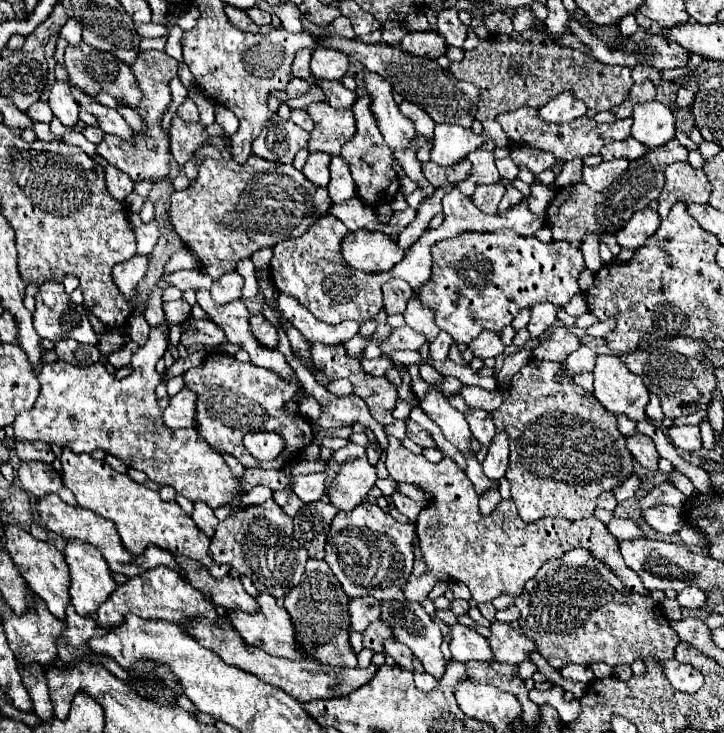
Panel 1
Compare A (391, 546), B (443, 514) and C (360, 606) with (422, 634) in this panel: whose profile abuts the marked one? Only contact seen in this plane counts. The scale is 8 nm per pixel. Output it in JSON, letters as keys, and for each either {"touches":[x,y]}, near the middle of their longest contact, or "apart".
{"A":{"touches":[393,599]},"B":{"touches":[412,601]},"C":{"touches":[379,611]}}

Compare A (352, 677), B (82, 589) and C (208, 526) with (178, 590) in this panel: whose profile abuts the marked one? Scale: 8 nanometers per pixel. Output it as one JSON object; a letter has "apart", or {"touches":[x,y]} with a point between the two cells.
{"A":{"touches":[204,615]},"B":{"touches":[106,599]},"C":"apart"}

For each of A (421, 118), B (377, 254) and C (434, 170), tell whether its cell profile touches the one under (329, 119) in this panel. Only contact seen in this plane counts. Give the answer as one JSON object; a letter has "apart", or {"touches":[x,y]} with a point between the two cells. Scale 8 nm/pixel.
{"A":"apart","B":"apart","C":"apart"}

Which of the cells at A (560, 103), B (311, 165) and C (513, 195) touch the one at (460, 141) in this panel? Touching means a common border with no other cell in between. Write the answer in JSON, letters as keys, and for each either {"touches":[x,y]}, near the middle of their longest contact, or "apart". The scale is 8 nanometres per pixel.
{"A":"apart","B":"apart","C":"apart"}

